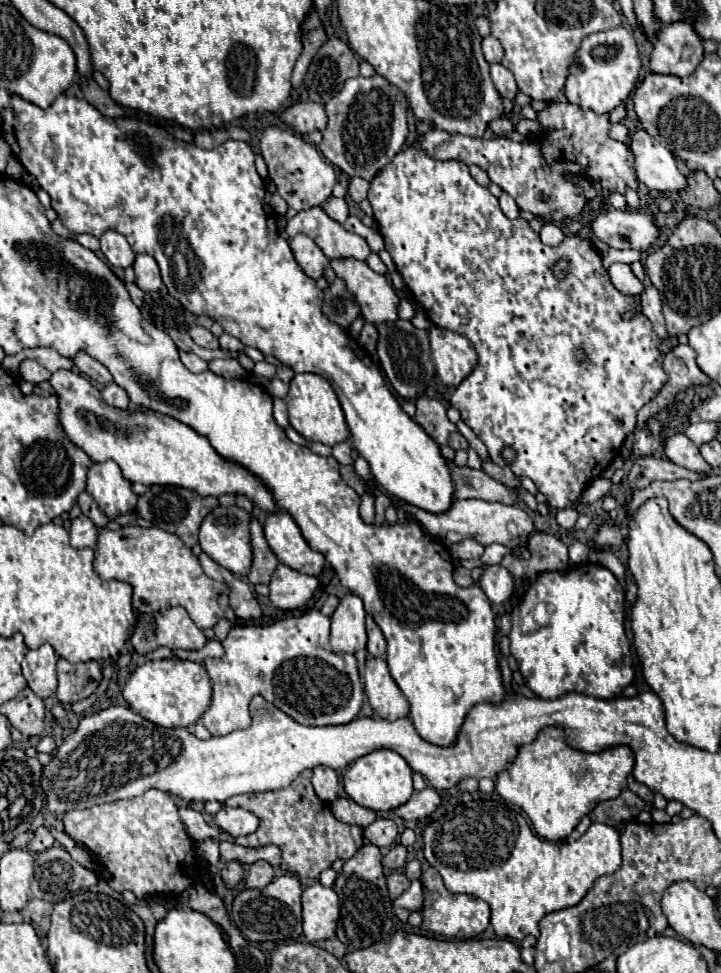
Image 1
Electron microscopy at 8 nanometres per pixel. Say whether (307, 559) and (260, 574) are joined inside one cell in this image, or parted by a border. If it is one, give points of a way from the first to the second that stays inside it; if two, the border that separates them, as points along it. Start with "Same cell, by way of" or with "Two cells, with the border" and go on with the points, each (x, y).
Two cells, with the border (262, 522), (268, 546), (272, 549), (272, 552), (274, 552), (274, 554), (278, 557), (279, 563)

